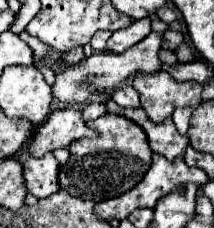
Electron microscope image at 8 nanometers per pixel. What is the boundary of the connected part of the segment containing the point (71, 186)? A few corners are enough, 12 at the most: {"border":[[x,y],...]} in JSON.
{"border":[[122,115],[88,121],[60,187],[106,201],[152,167],[146,133]]}

